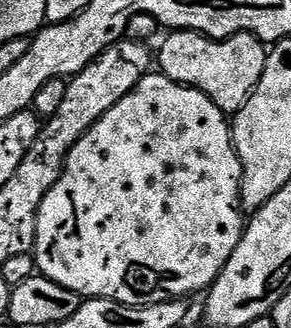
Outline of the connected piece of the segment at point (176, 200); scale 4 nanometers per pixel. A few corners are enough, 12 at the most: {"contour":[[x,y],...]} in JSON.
{"contour":[[151,72],[67,156],[34,264],[201,295],[243,229],[227,115]]}

